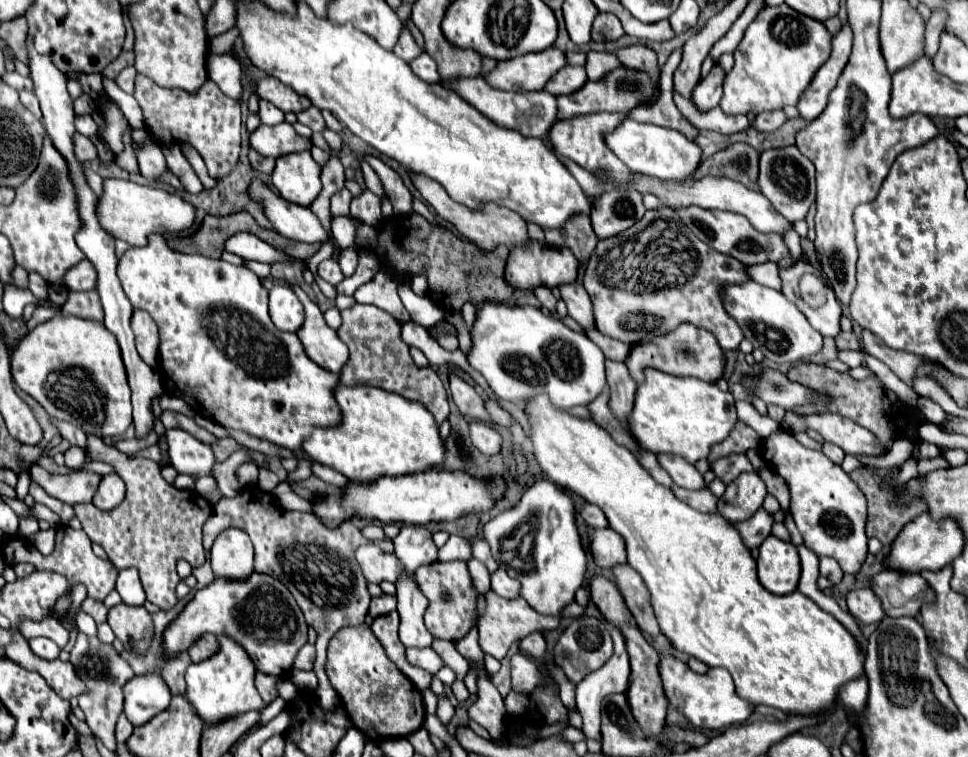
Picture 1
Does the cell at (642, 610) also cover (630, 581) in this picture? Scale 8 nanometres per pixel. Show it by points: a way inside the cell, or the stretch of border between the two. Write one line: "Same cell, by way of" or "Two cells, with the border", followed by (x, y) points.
Same cell, by way of (638, 594)

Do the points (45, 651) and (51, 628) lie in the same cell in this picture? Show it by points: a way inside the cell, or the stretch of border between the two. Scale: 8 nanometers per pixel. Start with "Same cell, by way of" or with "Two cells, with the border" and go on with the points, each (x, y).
Two cells, with the border (28, 640), (34, 639), (35, 637), (46, 637), (47, 639), (51, 639), (51, 641), (54, 641), (62, 650)

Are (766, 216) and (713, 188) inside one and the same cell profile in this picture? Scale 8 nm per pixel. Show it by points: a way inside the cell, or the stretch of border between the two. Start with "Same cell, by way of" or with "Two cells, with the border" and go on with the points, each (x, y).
Same cell, by way of (740, 199)

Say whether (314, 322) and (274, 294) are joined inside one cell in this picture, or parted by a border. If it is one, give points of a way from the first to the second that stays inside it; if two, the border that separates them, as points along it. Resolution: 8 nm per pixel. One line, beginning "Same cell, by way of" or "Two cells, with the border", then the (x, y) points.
Two cells, with the border (288, 285), (294, 291), (294, 294), (297, 295), (305, 310), (304, 324), (296, 333)

